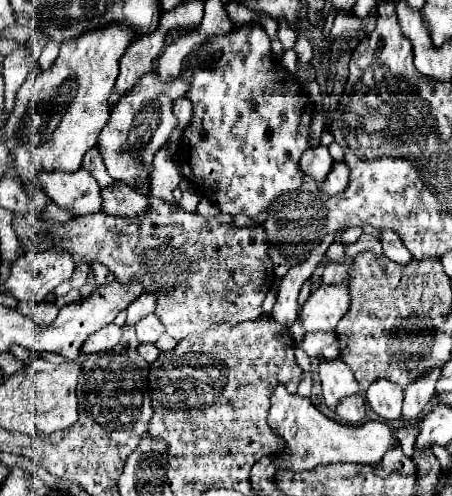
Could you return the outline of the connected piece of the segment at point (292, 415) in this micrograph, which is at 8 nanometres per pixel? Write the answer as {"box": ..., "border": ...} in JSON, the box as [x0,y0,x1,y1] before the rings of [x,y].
{"box":[267,387,399,471],"border":[[[275,387],[271,395],[271,411],[267,417],[269,425],[285,439],[285,455],[275,457],[277,469],[309,471],[317,465],[331,463],[355,463],[377,465],[383,455],[399,445],[397,429],[389,421],[363,421],[361,425],[345,425],[325,417],[307,397],[291,395],[285,387]]]}

